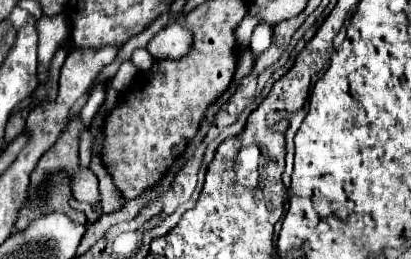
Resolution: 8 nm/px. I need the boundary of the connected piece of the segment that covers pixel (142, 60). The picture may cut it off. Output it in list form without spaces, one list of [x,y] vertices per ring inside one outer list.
[[[137,49],[137,51],[133,53],[131,61],[133,61],[133,65],[135,65],[139,71],[147,71],[147,69],[153,65],[155,59],[151,57],[151,53],[149,53],[147,49]]]

